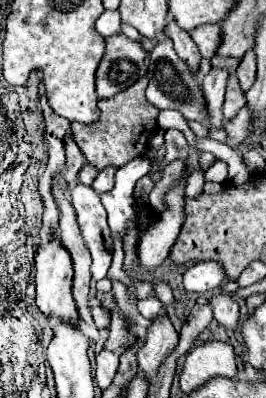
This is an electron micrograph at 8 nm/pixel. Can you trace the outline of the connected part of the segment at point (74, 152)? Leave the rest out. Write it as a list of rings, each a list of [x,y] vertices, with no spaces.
[[[70,134],[64,136],[64,150],[66,150],[66,168],[62,172],[62,178],[68,182],[68,184],[76,184],[76,176],[82,168],[82,164],[86,162],[84,160],[84,154],[80,152],[80,148],[76,146],[76,142],[72,140]]]

